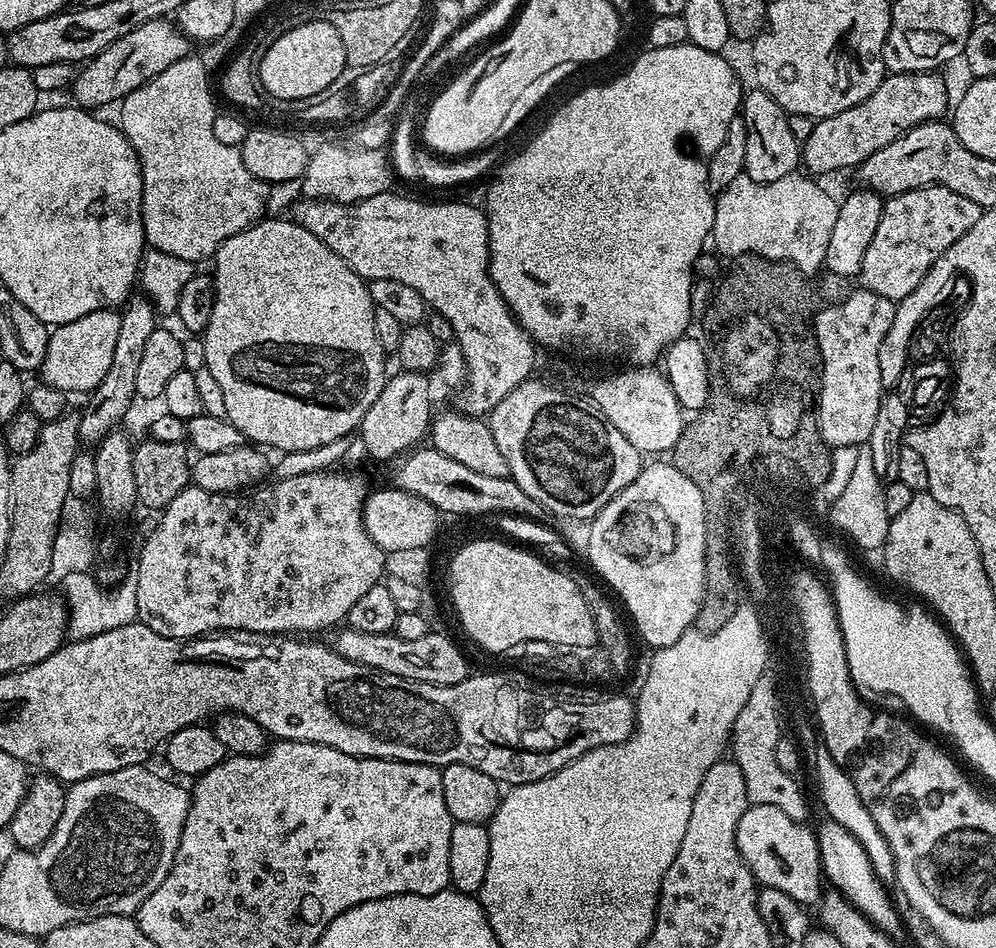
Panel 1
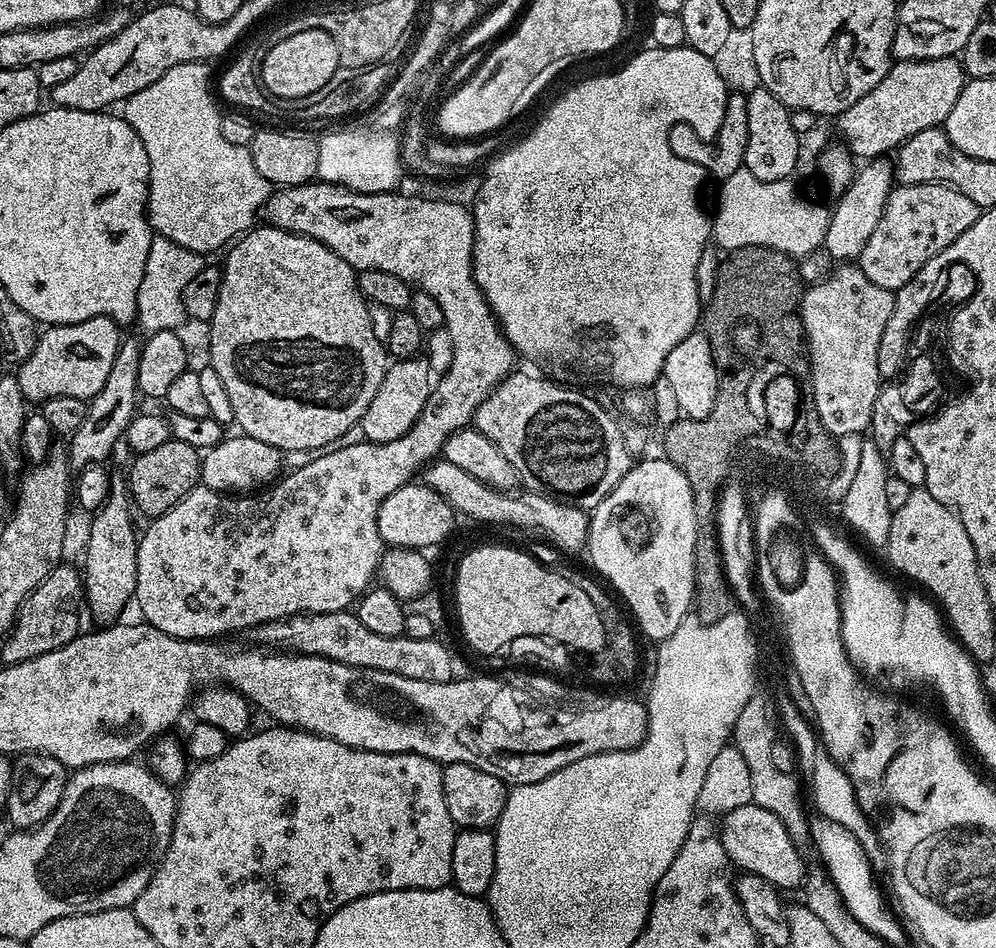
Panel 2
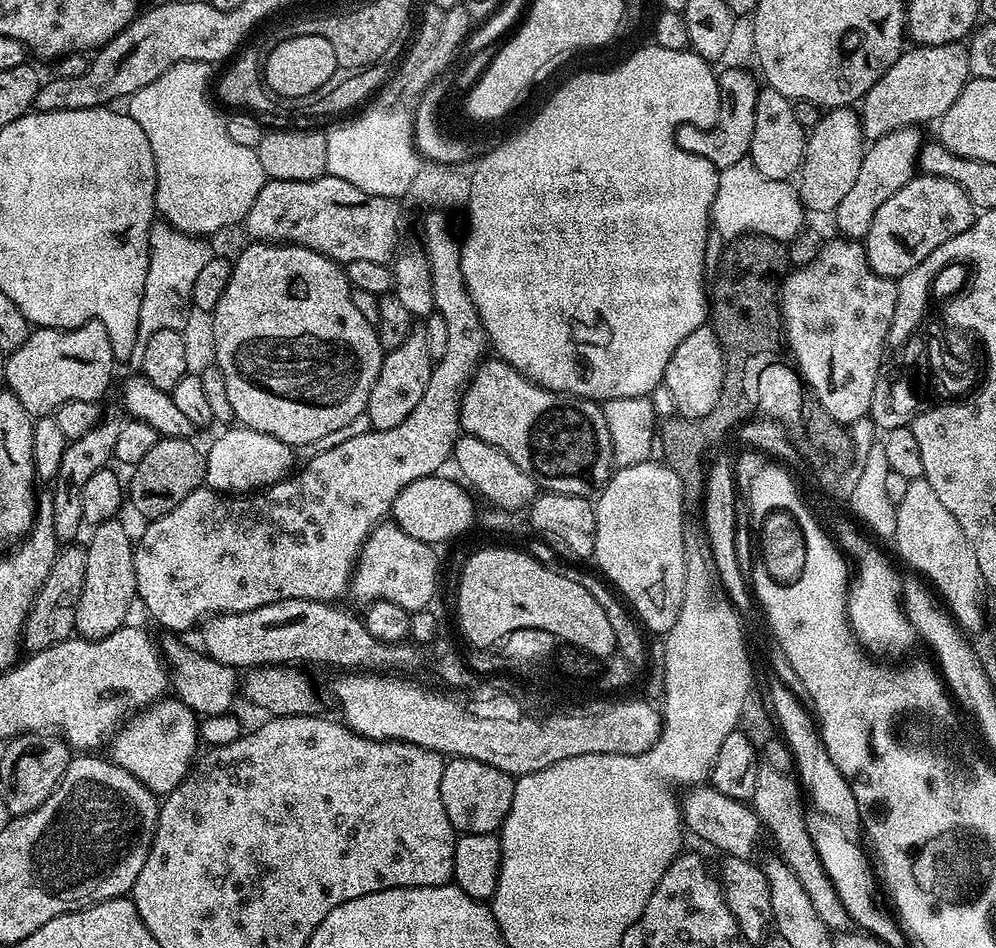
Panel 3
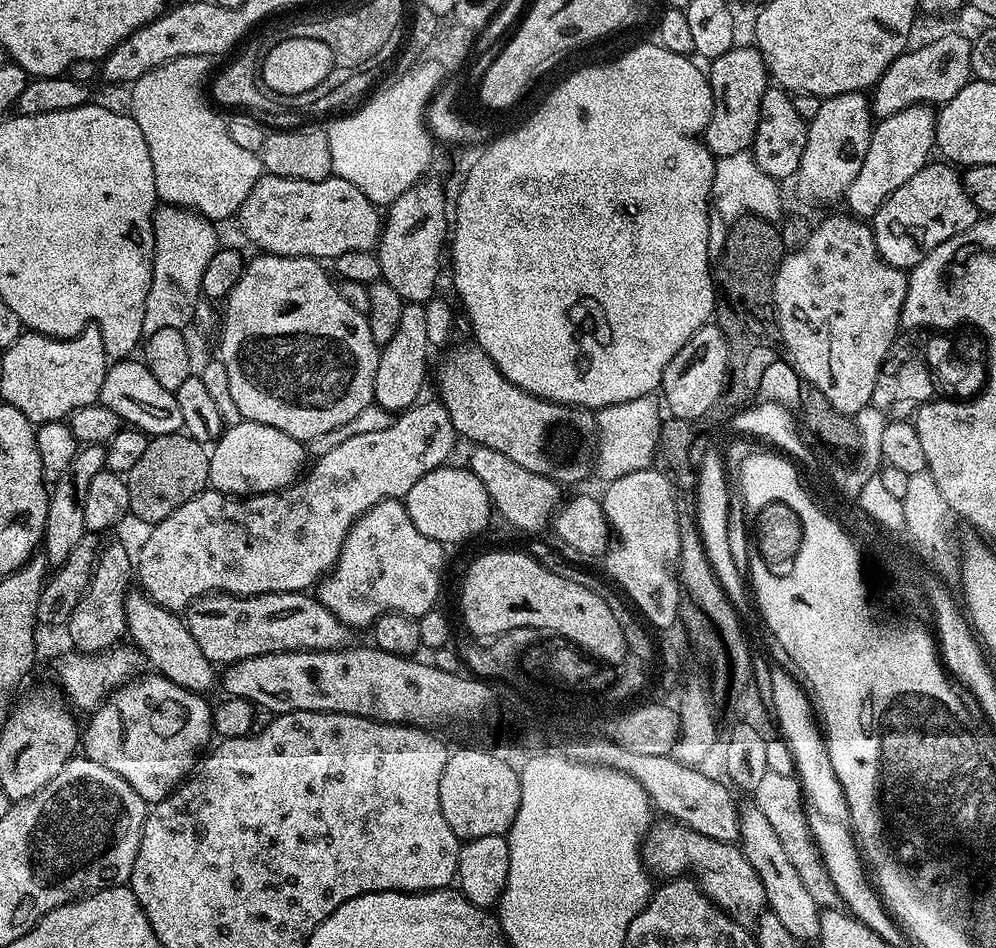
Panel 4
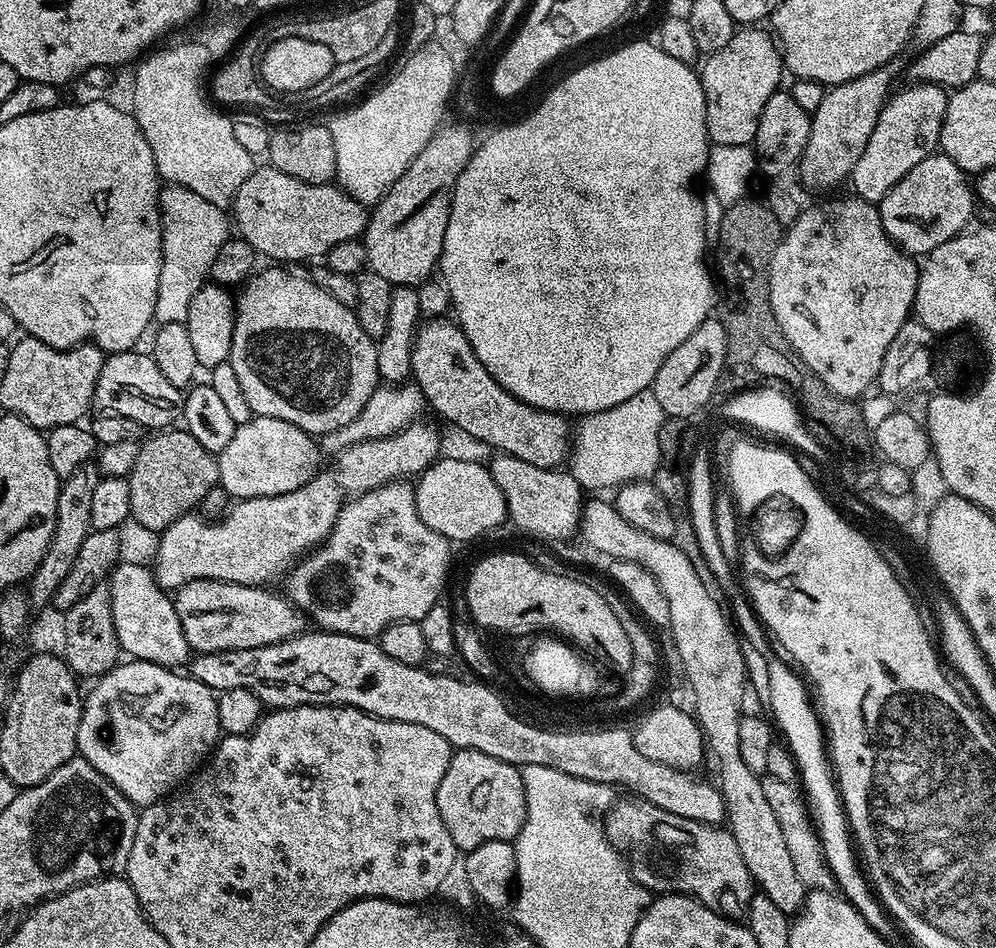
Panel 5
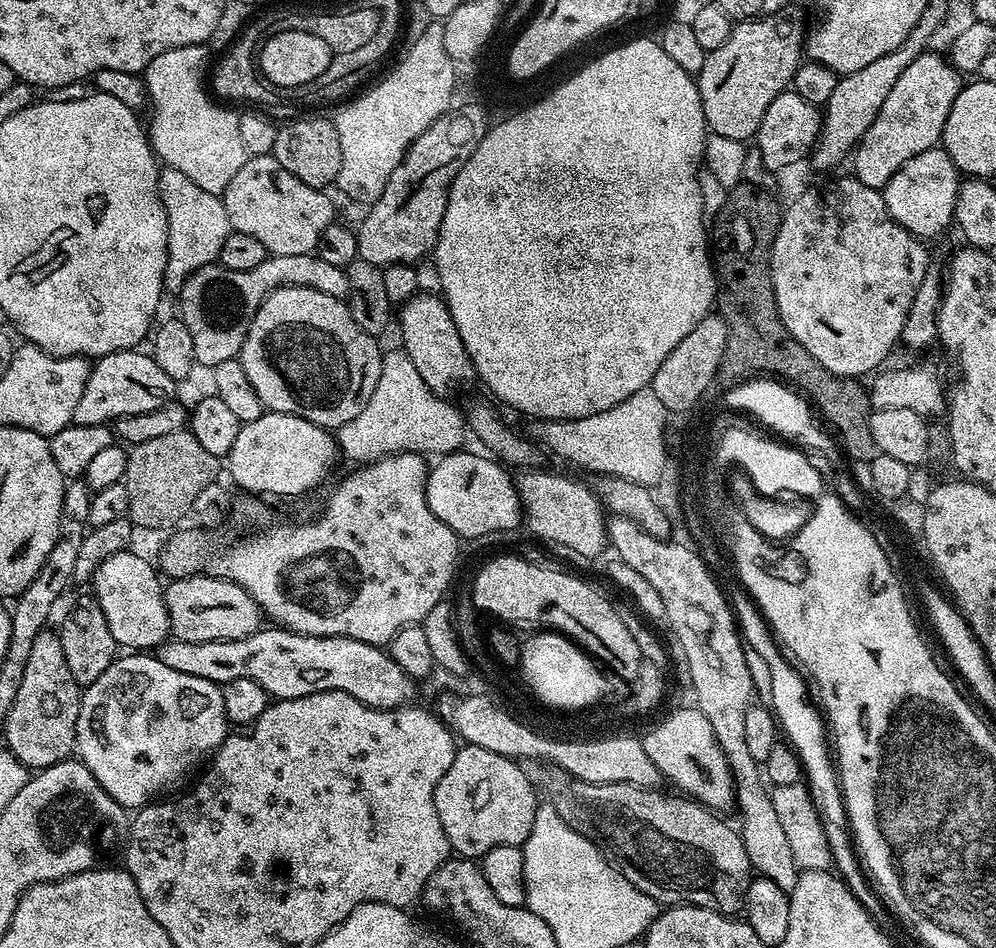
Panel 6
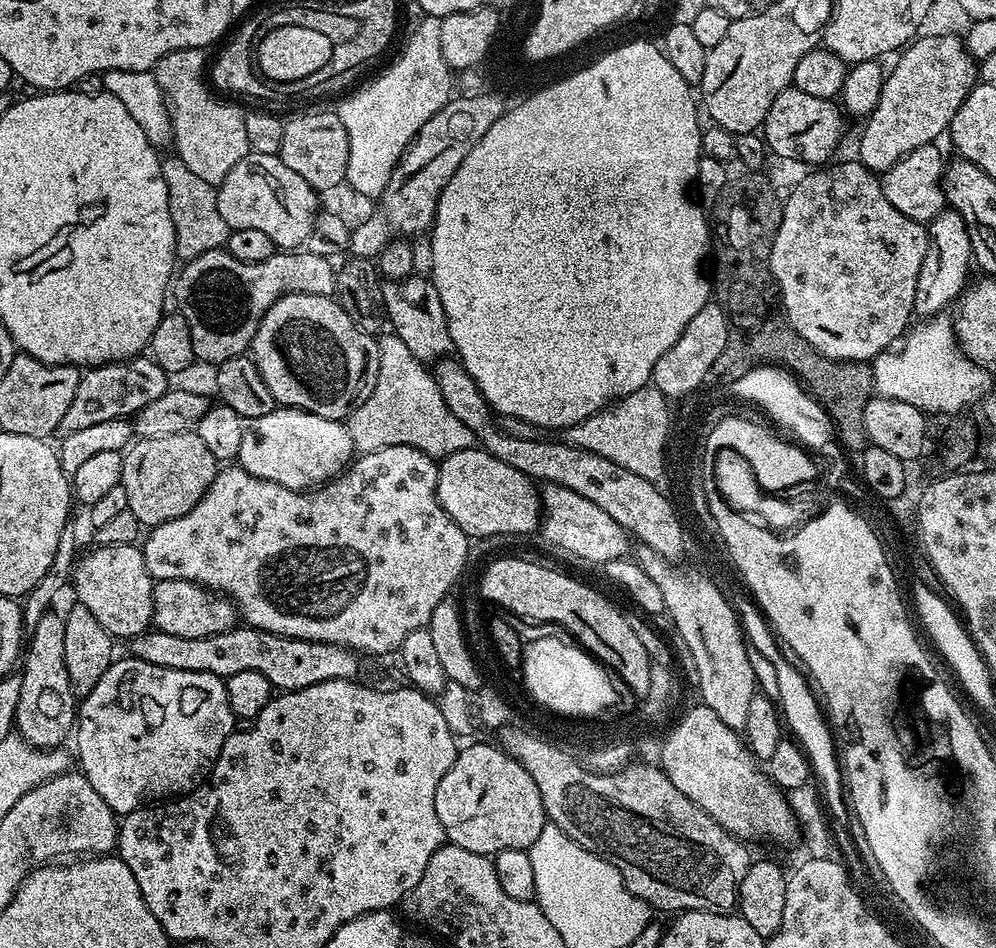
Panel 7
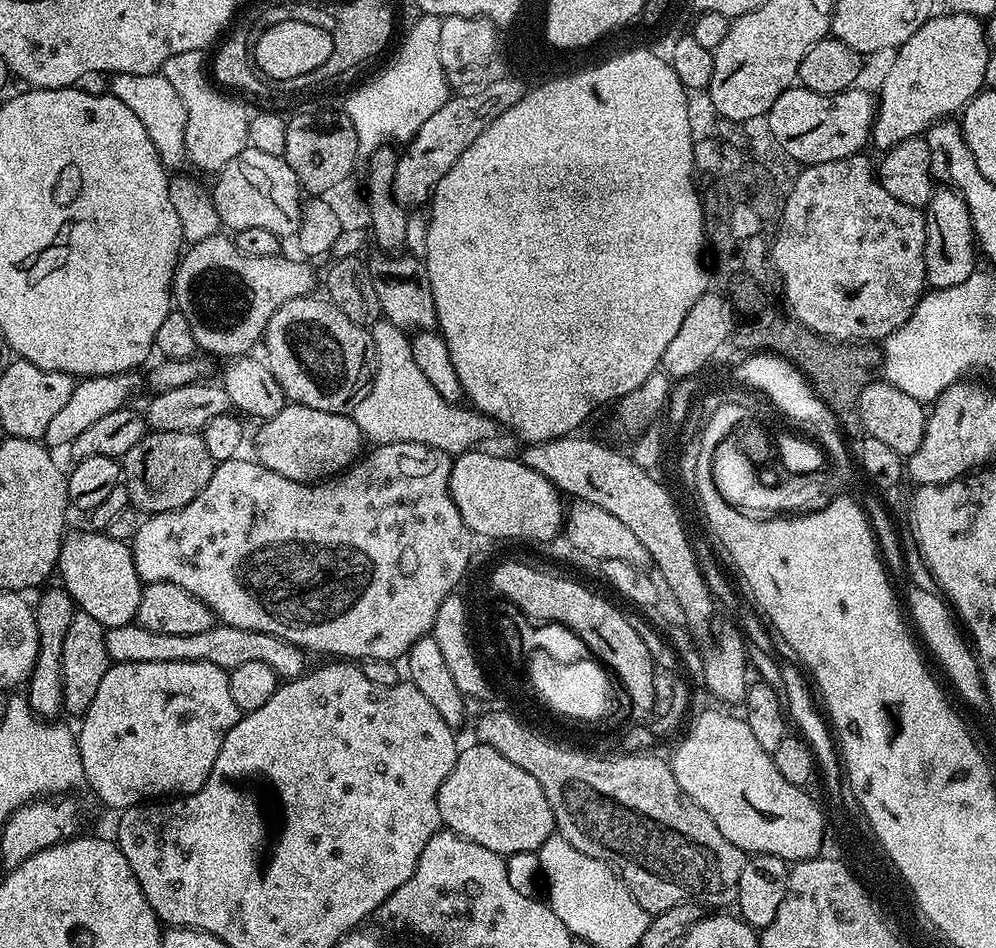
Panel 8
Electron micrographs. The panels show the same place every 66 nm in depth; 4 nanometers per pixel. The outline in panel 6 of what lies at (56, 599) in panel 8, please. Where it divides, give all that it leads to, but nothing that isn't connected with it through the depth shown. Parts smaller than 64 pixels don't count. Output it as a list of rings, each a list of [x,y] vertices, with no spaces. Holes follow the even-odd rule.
[[[52,630],[40,632],[38,638],[34,638],[34,646],[30,646],[22,687],[2,725],[7,750],[29,770],[49,768],[69,759],[76,746],[81,695],[81,684],[74,682],[74,674],[70,674],[70,666],[66,666],[59,635]]]

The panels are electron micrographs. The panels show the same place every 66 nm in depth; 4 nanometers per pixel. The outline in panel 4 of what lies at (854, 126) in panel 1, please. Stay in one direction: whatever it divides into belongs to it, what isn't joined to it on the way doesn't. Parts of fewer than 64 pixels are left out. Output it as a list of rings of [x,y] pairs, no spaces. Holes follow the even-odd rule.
[[[956,30],[930,41],[929,44],[922,45],[921,48],[909,47],[885,70],[882,78],[871,89],[870,101],[873,117],[893,116],[915,104],[943,106],[946,102],[950,102],[950,98],[954,98],[954,94],[958,94],[958,90],[962,90],[973,79],[970,66],[971,53],[972,40]]]

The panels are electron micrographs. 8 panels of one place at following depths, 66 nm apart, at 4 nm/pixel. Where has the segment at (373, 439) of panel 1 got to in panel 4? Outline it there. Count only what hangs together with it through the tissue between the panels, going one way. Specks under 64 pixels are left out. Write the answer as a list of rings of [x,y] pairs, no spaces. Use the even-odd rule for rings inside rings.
[[[405,303],[402,319],[398,321],[398,330],[394,330],[394,338],[380,348],[378,358],[378,374],[374,374],[375,407],[384,409],[389,414],[399,414],[411,408],[421,399],[420,391],[424,388],[424,379],[429,379],[428,352],[430,345],[426,338],[426,310],[423,304]]]

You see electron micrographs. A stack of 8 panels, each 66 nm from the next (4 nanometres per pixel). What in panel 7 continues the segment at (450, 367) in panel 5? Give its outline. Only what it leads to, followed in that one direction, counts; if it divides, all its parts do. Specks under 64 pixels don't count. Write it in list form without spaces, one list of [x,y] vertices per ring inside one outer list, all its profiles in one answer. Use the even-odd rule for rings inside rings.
[[[411,275],[405,280],[388,280],[381,283],[384,299],[384,315],[391,331],[402,338],[404,351],[421,362],[439,362],[453,351],[450,330],[446,322],[446,310],[442,310],[442,298],[426,276]]]

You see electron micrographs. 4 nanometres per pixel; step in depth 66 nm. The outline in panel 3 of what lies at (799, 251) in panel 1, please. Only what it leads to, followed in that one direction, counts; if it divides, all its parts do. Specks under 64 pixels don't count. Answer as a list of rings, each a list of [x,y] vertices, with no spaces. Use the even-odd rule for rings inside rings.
[[[748,156],[721,169],[719,173],[710,213],[710,222],[715,233],[717,230],[725,240],[755,234],[789,242],[788,240],[801,232],[806,211],[795,187],[789,181],[766,178]]]

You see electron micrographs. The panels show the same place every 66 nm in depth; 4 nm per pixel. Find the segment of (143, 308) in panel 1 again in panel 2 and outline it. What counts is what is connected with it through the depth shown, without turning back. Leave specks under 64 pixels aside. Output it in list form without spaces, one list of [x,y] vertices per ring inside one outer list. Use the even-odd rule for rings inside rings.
[[[125,335],[118,346],[118,354],[114,354],[114,366],[110,366],[110,374],[91,400],[87,401],[82,426],[74,430],[66,444],[68,466],[72,470],[81,470],[92,465],[103,465],[107,456],[124,439],[124,432],[130,426],[133,416],[137,415],[138,401],[138,358],[142,343],[139,335]]]

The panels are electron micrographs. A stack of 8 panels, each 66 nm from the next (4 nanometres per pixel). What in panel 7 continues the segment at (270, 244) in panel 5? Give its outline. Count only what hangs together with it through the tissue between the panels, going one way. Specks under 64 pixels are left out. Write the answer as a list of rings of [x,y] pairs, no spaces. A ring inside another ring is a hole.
[[[249,151],[248,155],[242,158],[242,162],[238,162],[238,166],[234,166],[230,174],[226,174],[224,181],[217,187],[216,194],[218,211],[229,229],[259,230],[280,250],[296,250],[307,245],[308,235],[318,215],[318,194],[308,185],[306,178],[294,174],[294,170],[290,170],[290,166],[286,166],[286,162],[282,162],[279,156]]]

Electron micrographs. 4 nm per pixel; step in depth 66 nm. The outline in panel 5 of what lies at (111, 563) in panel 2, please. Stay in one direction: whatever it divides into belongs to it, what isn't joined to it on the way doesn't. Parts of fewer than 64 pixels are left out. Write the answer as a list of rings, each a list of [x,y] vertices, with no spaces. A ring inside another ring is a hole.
[[[101,582],[89,590],[82,599],[65,611],[66,648],[63,653],[68,669],[77,677],[99,678],[116,667],[122,653],[118,634],[114,630],[114,614],[110,606],[108,584]]]

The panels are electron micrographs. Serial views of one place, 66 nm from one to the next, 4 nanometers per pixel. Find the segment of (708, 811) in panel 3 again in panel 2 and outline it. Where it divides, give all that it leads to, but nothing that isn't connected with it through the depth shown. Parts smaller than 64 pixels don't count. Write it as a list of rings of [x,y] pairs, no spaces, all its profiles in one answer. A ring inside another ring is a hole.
[[[751,803],[738,806],[722,817],[722,827],[719,829],[720,841],[726,854],[732,859],[737,869],[753,876],[766,878],[777,889],[799,889],[804,883],[806,863],[802,857],[802,850],[786,834],[786,826],[782,826],[770,810],[762,810],[762,806]]]

